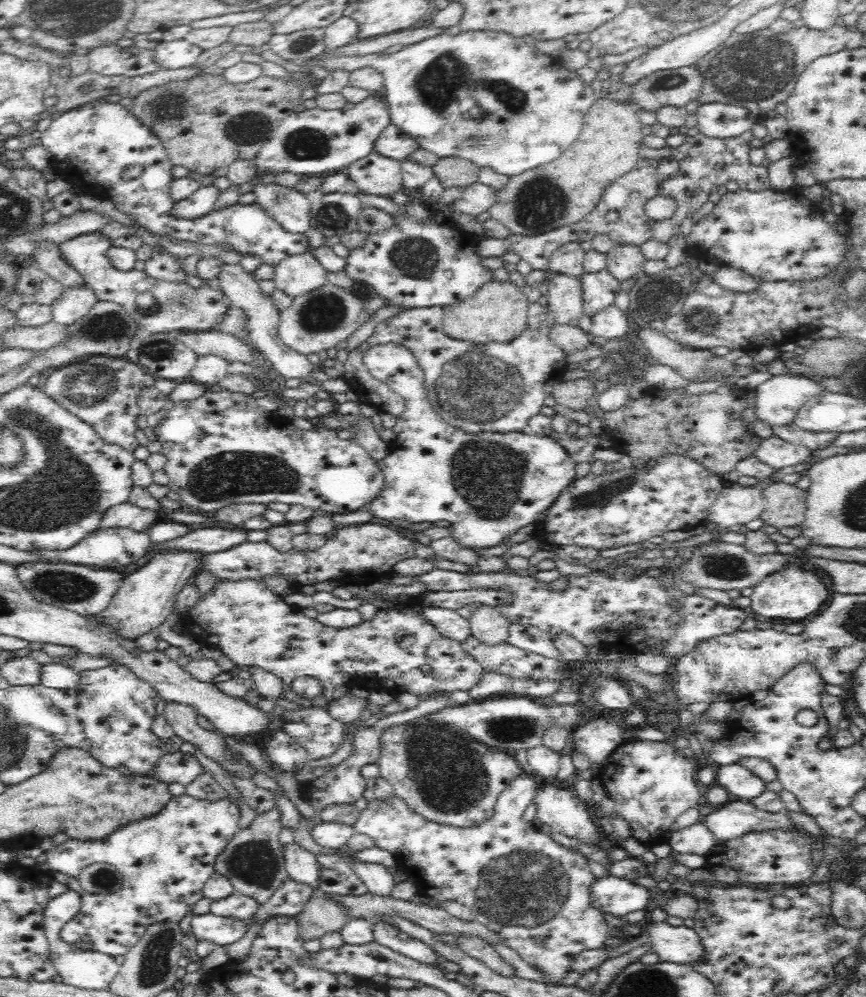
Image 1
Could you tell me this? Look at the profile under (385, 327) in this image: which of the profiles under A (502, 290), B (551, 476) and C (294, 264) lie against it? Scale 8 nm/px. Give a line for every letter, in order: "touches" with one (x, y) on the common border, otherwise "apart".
A: touches (470, 341)
B: touches (424, 388)
C: apart

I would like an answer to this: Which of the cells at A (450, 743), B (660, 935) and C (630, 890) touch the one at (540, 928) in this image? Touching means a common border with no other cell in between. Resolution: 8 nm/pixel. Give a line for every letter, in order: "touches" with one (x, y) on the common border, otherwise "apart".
A: touches (453, 825)
B: apart
C: touches (590, 898)

